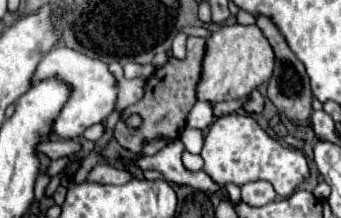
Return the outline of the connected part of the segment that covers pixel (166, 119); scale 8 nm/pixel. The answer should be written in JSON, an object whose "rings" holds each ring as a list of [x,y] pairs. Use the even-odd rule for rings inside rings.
{"rings":[[[188,36],[186,50],[188,52],[186,52],[184,60],[170,58],[164,66],[156,68],[156,72],[146,80],[144,96],[136,104],[124,108],[118,124],[114,126],[114,138],[122,148],[126,148],[126,150],[130,150],[134,154],[140,154],[142,146],[148,144],[148,142],[174,140],[174,138],[178,138],[182,134],[186,116],[188,116],[188,112],[192,110],[192,106],[196,102],[194,84],[198,82],[198,72],[200,72],[200,62],[202,62],[202,52],[204,52],[204,38]],[[132,114],[138,114],[142,118],[140,128],[126,126],[126,118],[130,118]]]}

